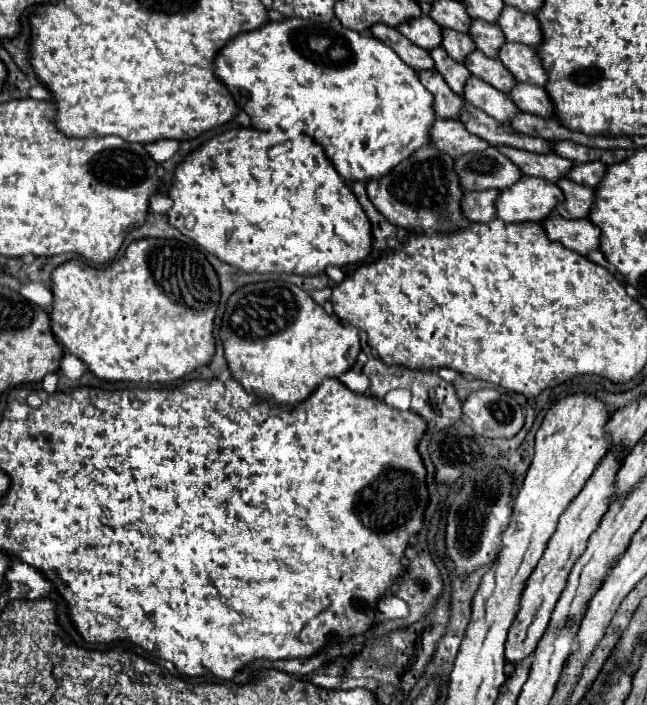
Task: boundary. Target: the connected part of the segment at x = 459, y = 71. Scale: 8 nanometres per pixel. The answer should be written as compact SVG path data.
M436 47L430 51L434 63L436 63L436 71L442 73L442 77L446 79L446 83L452 87L452 91L456 95L462 95L466 81L470 79L470 71L464 67L464 63L456 63L454 59L448 57L448 53L444 51L444 47Z

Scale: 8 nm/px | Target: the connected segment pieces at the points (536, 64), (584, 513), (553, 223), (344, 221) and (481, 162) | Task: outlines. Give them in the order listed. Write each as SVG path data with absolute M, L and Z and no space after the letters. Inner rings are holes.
M504 43L500 49L500 61L506 69L516 75L520 83L530 83L538 87L546 87L544 67L540 67L540 57L534 47L520 43Z
M608 455L606 459L602 459L602 463L596 467L596 471L592 473L592 477L586 481L586 485L582 487L582 491L576 495L576 499L568 505L568 509L560 515L560 523L556 533L552 535L542 559L538 561L534 573L528 577L528 583L524 587L522 593L522 601L520 601L520 611L510 627L508 639L506 639L506 663L518 663L524 657L532 655L548 621L550 621L550 613L560 597L560 593L566 587L566 577L572 571L576 559L584 553L584 547L592 535L592 531L596 531L596 527L600 525L602 515L606 513L608 507L608 495L612 495L614 491L614 475L620 469L618 459Z
M552 213L544 221L544 229L552 241L564 243L564 247L588 255L592 251L600 251L600 227L596 227L590 219L562 219L558 213Z
M230 129L206 141L178 165L170 199L174 201L168 213L170 225L240 271L312 277L324 273L330 265L346 267L362 263L372 251L370 219L352 189L336 175L324 149L308 135L288 137L282 131ZM188 217L194 217L192 227L188 227Z
M496 147L486 151L468 153L456 159L454 169L460 175L462 189L466 191L486 191L486 189L508 189L520 181L522 171Z

